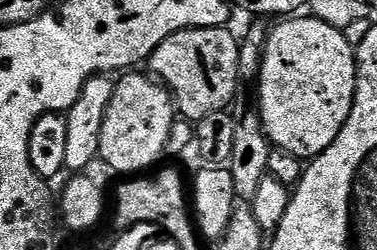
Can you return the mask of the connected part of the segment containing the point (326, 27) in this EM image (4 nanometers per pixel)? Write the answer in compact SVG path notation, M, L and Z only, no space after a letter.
M291 16L276 26L279 27L268 33L267 46L263 50L263 63L257 83L257 109L272 147L310 160L323 154L325 148L329 148L333 140L337 140L341 128L351 114L355 103L355 82L359 78L359 68L355 60L356 47L346 38L348 35L342 29L314 16Z

